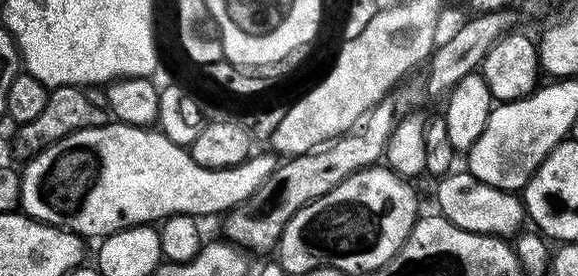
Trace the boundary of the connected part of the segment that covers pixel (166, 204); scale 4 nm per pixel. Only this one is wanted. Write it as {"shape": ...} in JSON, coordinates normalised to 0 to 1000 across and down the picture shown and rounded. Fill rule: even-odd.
{"shape":[[[189,438],[168,460],[135,467],[54,565],[38,605],[35,750],[52,793],[107,822],[140,859],[194,851],[215,822],[263,815],[299,779],[348,786],[374,779],[379,764],[393,772],[413,736],[424,736],[476,627],[479,565],[462,558],[438,558],[401,605],[353,609],[339,587],[330,543],[294,514],[275,467]]]}

